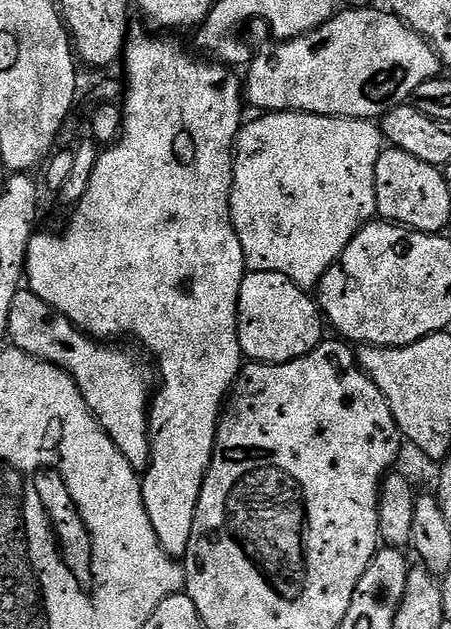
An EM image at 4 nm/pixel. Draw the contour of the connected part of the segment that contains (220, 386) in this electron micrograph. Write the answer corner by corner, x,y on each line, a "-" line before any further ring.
146,33
129,34
126,47
124,50
124,62
126,61
126,75
124,74
125,96
121,102
120,108
122,112
122,130
121,136
118,137
113,144
107,144
105,148
99,152
98,162
95,165
95,170
92,171
91,182
88,183
88,189
84,192
84,197
81,204
73,207
70,214
70,222
66,225
66,230
63,231
62,237
53,237
50,233
42,233
42,231
35,232
28,243
28,251
26,252
26,271
24,274
25,284
28,286
30,292
36,294
40,299
44,299
44,303
48,303
57,313
63,313
68,320
81,329
83,333
95,339
122,339
118,337
135,337
152,356
158,360
158,369
162,372
162,386
157,386
156,392
152,397
152,404
148,414
150,418
150,465
141,474
140,480
142,482
142,494
144,495
144,511
148,511
148,519
152,523
152,531
156,531
156,539
160,541
160,547
164,549
167,555
175,559
185,558
188,551
188,539
192,539
192,519
196,515
196,503
200,499
200,491
204,479
210,470
212,463
212,455
214,454
214,440
216,439
216,431
218,430
218,419
224,408
224,402
234,387
234,381
242,372
244,358
242,356
242,348
240,347
240,335
238,334
238,296
240,295
240,287
242,281
247,275
246,260
244,259
244,251
240,247
240,239
234,230
232,223
232,215
230,214
230,196
232,195
232,175
234,174
234,150
238,140
238,130
244,124
244,116
242,117
242,105
244,109
244,85
238,77
230,69
225,69
222,65
209,65
206,61
197,61
194,57
189,57
180,46
174,41
169,41
169,36
154,35
158,37
149,37

